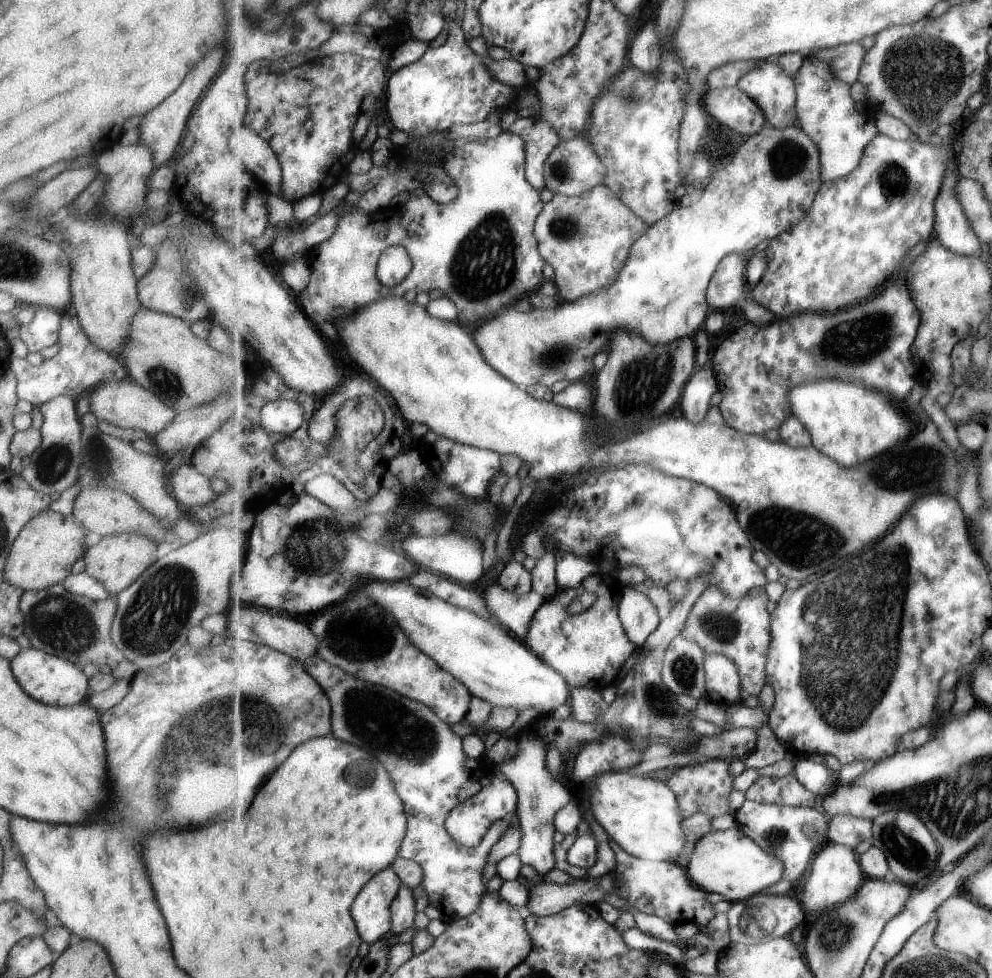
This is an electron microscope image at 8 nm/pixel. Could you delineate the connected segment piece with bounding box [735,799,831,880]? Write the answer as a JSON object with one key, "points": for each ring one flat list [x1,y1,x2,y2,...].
{"points":[[747,799,736,812,737,826,748,834,766,851,772,850,786,863,785,878,797,880,805,868,809,868,811,858,818,854,820,848,828,841,827,832,831,821,824,811,811,807,790,807,775,803,757,803]]}

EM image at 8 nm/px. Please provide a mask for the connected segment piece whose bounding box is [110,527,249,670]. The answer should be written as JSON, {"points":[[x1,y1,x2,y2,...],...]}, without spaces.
{"points":[[227,527,211,528,211,530,203,532,203,534,194,538,191,542,181,545,161,558,155,559,137,578,133,579,133,582,129,583,127,588,124,588,115,595,116,611,110,626,110,639,115,645,115,648,123,653,127,661,132,662,138,670,155,668,165,661,168,661,171,656,173,656,173,653,186,643,187,631,197,626,203,617,213,613,223,612,223,614,225,614,225,608,227,608,227,604,229,604,229,581,233,578,233,574,237,570,241,573,241,576,243,576,243,566,247,564,247,534,249,534,248,530,230,530]]}

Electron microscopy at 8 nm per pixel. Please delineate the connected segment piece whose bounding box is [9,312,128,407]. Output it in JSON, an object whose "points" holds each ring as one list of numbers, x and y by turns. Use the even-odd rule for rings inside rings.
{"points":[[63,312,59,313,59,316,60,325,57,331,59,350,53,357,43,360,40,366,31,365,25,358,12,356,9,358,9,370,16,378,16,397,29,402,33,407,38,407,42,402,59,395,67,395,78,400,81,395,99,383,117,382,128,378,128,372,121,360,99,350,89,342,75,315,70,316]]}

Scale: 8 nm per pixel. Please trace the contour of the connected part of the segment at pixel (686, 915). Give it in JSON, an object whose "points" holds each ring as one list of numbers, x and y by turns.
{"points":[[611,841,616,852,616,867,613,873,617,874,617,895,627,900,637,909,648,915,655,915,667,919,670,923,693,922,700,926,707,926,713,919,715,908,709,902,706,890,697,886,688,872,677,862,654,861,636,857,627,852,621,845]]}

